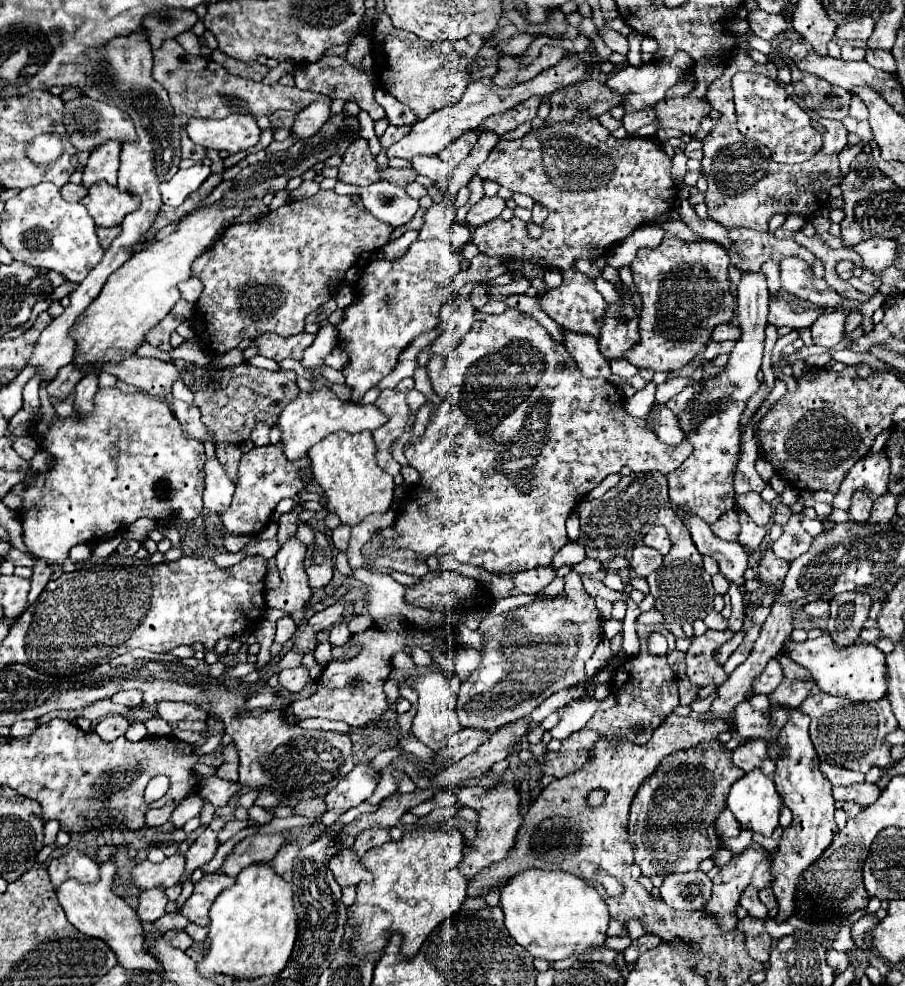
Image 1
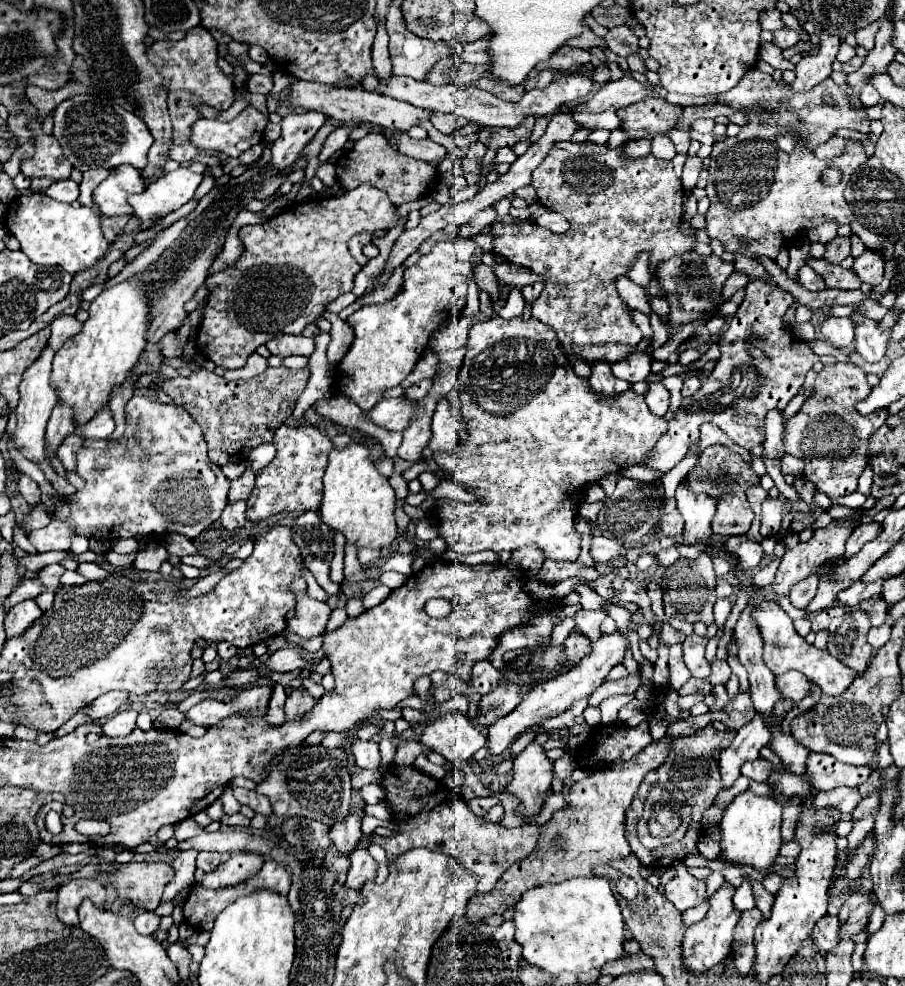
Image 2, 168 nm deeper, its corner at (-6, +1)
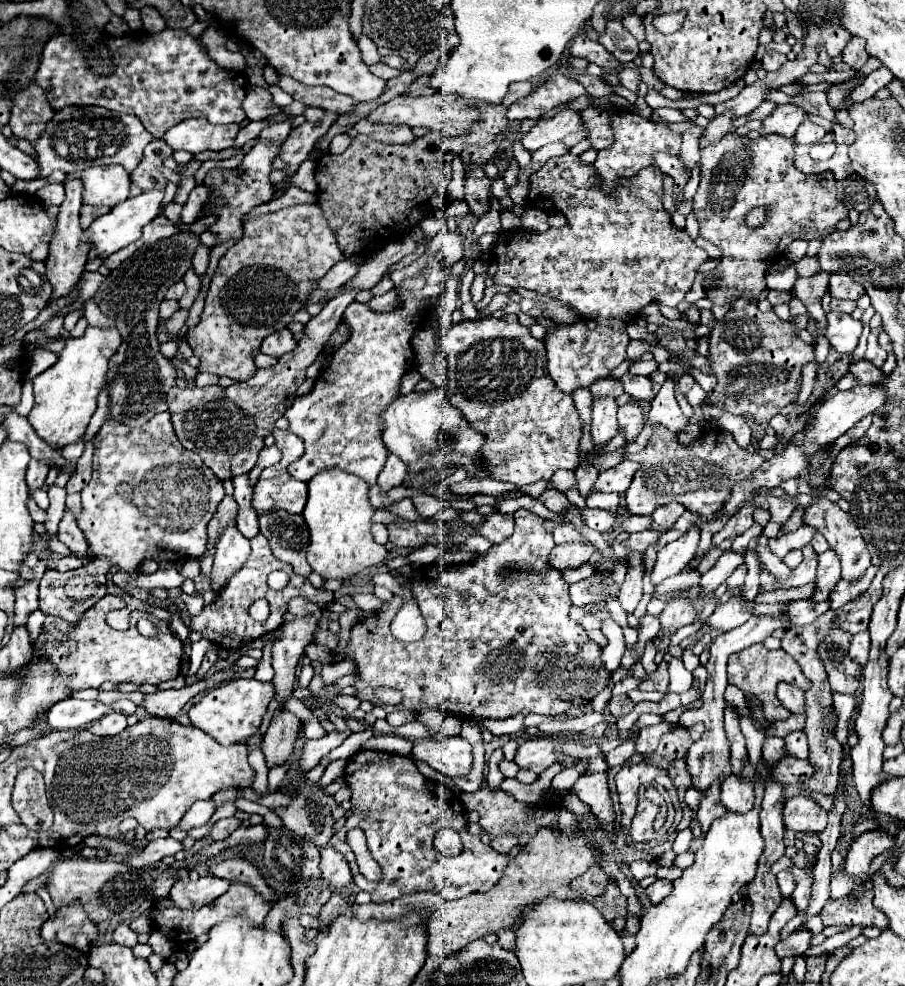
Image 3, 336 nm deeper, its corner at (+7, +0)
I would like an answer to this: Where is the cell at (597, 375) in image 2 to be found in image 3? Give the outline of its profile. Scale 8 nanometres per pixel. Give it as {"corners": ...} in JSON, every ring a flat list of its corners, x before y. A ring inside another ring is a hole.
{"corners":[[601,398,593,402,593,444,601,448,619,432,617,402,613,398]]}

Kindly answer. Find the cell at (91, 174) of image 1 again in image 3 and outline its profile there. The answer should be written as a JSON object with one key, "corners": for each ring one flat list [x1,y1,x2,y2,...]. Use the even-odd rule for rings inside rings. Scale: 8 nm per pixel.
{"corners":[[69,178,65,182,65,192,67,192,67,196,65,196,63,204,59,206,55,236,53,236,53,240,49,244,49,256,45,260,47,278,49,278,51,286,53,286,53,294,51,294,49,304,59,300,59,298,63,298,63,296,67,296,77,286,77,282,79,282,79,278,81,278,81,274,85,270,85,262,87,262,87,256,85,256,87,252,81,252,81,248,83,248,83,244,81,244,83,230,79,226,79,210,83,206,83,186,81,186,79,180]]}

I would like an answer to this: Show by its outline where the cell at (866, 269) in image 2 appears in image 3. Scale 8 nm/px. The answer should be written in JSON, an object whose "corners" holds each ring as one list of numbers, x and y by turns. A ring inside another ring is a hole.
{"corners":[[831,274,829,292,833,298,839,298,839,300,857,300,865,294,865,288,853,282,851,276,847,274]]}

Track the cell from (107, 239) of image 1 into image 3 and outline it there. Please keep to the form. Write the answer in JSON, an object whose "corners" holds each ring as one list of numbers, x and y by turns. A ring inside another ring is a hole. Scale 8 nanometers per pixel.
{"corners":[[83,206,81,208,81,228,87,228,93,220,97,220,99,216,103,216,103,214,107,214,109,212,109,208,107,206]]}

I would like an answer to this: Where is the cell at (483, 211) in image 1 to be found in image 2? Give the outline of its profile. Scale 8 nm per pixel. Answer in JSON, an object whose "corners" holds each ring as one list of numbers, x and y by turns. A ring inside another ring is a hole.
{"corners":[[486,207,486,209,482,209,472,221,468,221,468,223,462,225,462,229,460,229,460,237,472,237,472,235,476,235,476,233,482,233,484,229,488,229,488,227,494,223,496,215,498,215,498,213,496,213,494,207]]}

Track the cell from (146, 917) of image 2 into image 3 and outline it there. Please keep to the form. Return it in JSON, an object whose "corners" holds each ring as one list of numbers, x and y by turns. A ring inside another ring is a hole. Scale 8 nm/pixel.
{"corners":[[121,924,121,926,117,926,117,930,113,932,113,942,133,948,133,946,137,944,137,934,135,934,127,924]]}

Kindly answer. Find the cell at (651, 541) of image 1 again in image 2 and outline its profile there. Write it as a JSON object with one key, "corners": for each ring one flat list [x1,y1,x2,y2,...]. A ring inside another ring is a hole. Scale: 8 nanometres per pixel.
{"corners":[[674,509,672,513,664,515,664,519,662,519,662,523,660,523,658,529,660,529,662,535,676,539,676,537,680,537,682,531,684,531,684,519,682,519,682,515]]}

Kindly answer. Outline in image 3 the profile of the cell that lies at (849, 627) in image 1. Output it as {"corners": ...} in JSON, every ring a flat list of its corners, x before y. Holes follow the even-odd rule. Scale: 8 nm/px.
{"corners":[[835,630,819,646,819,656,829,674,829,684,831,684,833,694,855,696,855,692,859,690,859,680,861,680,863,668,859,664,851,662,849,654,847,654,849,640,851,640,851,634,843,632,843,630]]}

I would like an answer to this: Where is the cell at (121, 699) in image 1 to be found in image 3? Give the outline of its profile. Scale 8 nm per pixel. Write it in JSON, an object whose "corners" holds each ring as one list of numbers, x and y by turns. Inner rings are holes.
{"corners":[[59,700,59,704,51,706,51,712,43,716,43,722,49,730,81,730,87,724,99,720,107,714,107,706,99,700]]}

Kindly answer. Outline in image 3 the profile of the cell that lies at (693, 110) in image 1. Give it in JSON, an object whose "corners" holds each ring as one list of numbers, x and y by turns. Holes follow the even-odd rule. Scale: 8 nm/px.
{"corners":[[585,108,581,110,581,120,587,132,587,140,591,142,593,150,603,150,613,142,611,132,611,116,597,108]]}

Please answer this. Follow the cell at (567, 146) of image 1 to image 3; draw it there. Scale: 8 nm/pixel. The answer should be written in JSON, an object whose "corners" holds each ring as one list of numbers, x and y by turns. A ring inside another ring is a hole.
{"corners":[[565,154,565,156,559,156,559,158,551,158,537,174,530,176,529,183,531,187,529,189,529,199,533,203,531,206,536,209,555,211,563,214,563,216,569,220,569,226,565,226,565,228,553,228,553,230,549,230,549,232,545,232,545,234,533,234,533,232,525,232,525,230,501,234,499,244,501,244,503,252,507,252,507,254,503,254,505,260,499,262,499,270,497,270,497,274,493,276,493,280,495,280,495,284,503,284,503,286,511,286,511,288,529,288,529,290,535,290,535,292,539,292,539,294,559,298,559,300,563,300,565,304,569,304,571,308,579,310,579,314,581,314,583,320,595,320,595,322,599,324,595,330,587,330,585,324,573,324,573,326,565,326,565,328,557,328,557,330,555,330,555,328,549,328,549,334,551,334,551,336,547,338,547,360,549,360,549,362,547,362,547,368,549,368,549,376,555,380,555,384,557,384,557,388,559,388,561,392,573,394,577,388,589,388,595,380,599,380,599,378,603,378,603,376,609,376,609,372,625,360,625,350,627,350,627,344,629,344,629,336,627,336,625,328,627,328,627,324,641,312,643,306,647,306,649,302,659,302,659,304,665,304,665,306,673,306,673,308,675,308,675,306,685,298,685,294,691,290,691,284,693,284,693,280,695,280,695,268,707,260,707,254,705,254,701,248,695,246,695,242,687,236,685,230,675,228,675,226,671,224,669,214,665,212,663,204,659,202,659,190,663,188,663,174,661,174,659,168,645,168,645,170,639,172,639,176,633,176,633,178,627,180,627,182,623,180,623,184,619,184,619,188,617,188,617,190,619,190,619,198,617,198,617,200,609,200,609,198,605,198,605,196,601,194,601,182,599,182,599,178,595,176,595,168,581,164,579,158,573,156,573,154]]}

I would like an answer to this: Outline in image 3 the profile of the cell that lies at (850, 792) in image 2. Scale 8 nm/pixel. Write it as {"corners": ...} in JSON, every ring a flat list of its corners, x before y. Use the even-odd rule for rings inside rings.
{"corners":[[793,796,783,806,783,822,793,832,821,832,827,824,827,812,805,796]]}

